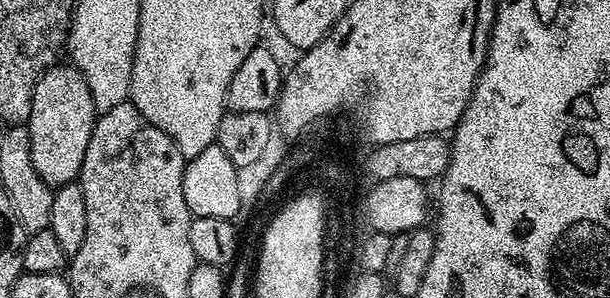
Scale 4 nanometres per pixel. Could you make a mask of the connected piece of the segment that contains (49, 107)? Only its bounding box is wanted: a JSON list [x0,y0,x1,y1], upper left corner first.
[28,63,96,187]

